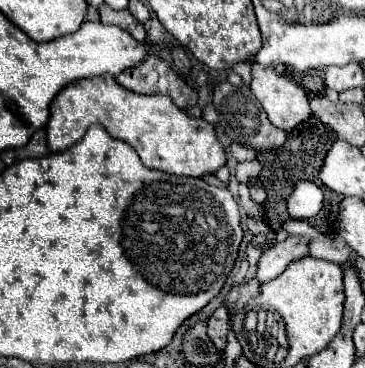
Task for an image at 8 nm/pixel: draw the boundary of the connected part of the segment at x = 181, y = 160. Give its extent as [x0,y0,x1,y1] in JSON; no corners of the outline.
[46,75,226,177]

